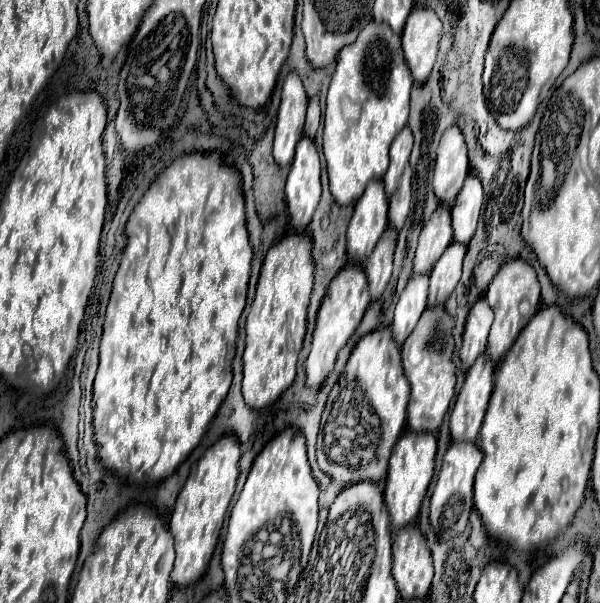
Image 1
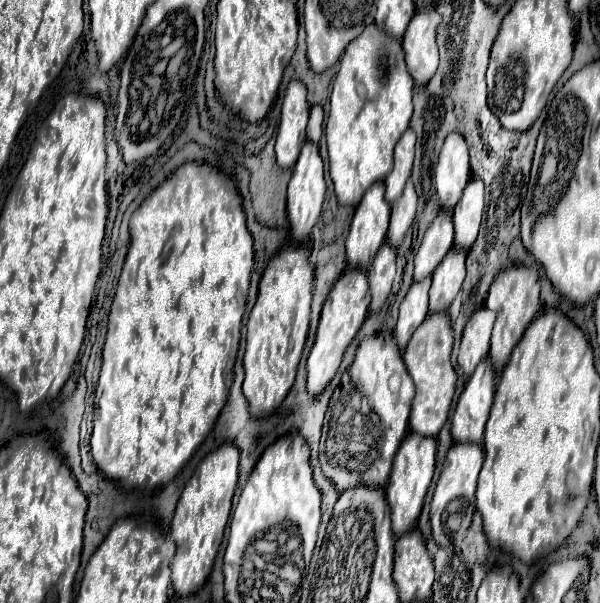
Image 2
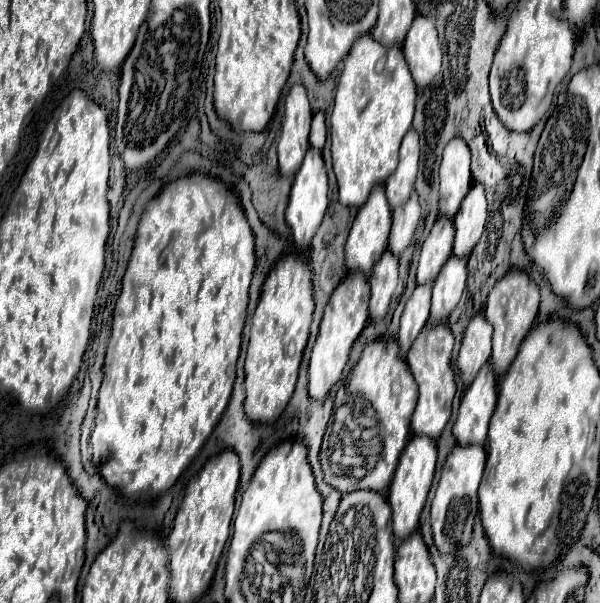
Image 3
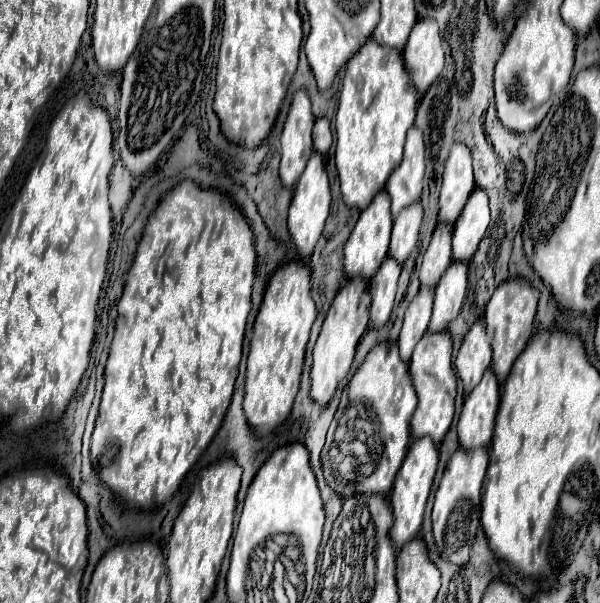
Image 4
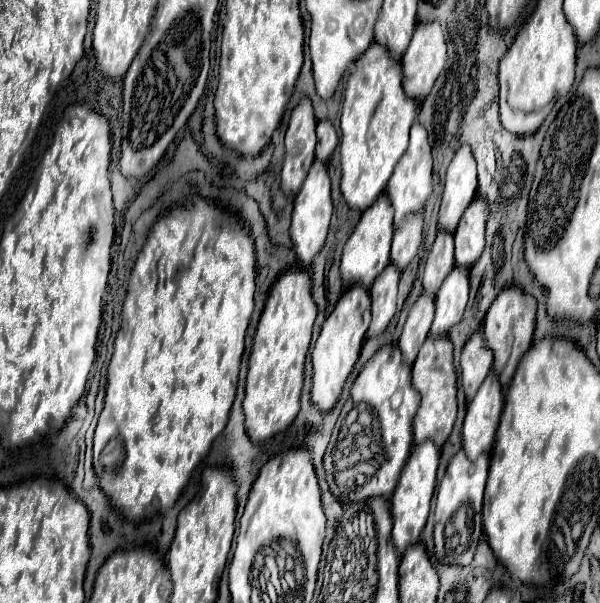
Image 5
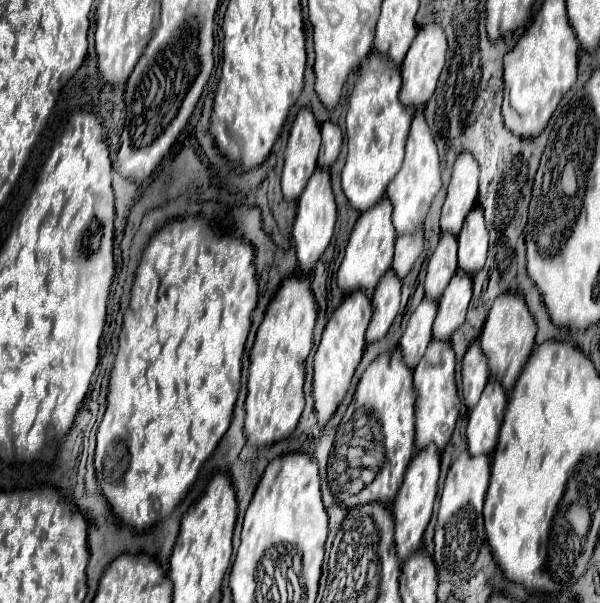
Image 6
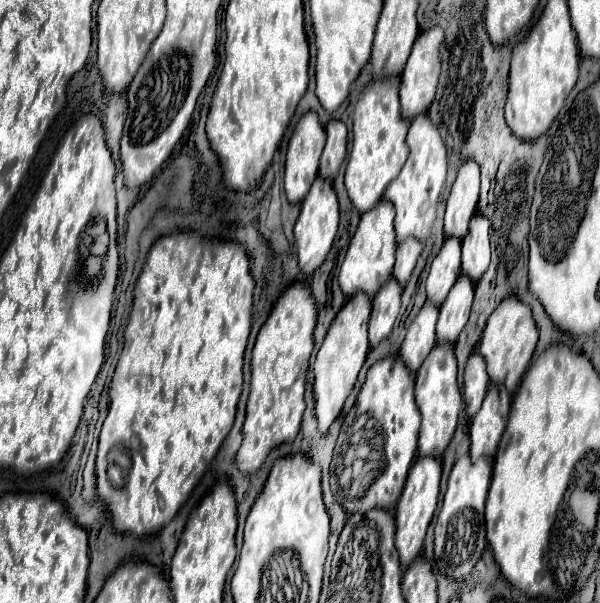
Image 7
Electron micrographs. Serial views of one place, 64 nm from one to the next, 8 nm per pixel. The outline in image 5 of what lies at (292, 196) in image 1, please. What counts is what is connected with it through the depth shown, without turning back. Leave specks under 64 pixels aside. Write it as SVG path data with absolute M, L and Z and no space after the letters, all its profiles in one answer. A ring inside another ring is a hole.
M314 160L312 168L308 170L306 180L302 182L302 188L298 190L294 198L294 210L292 210L292 226L290 226L290 238L296 248L296 256L302 266L310 266L318 250L322 248L328 232L332 216L332 198L330 198L330 178L326 172L326 164L320 160Z

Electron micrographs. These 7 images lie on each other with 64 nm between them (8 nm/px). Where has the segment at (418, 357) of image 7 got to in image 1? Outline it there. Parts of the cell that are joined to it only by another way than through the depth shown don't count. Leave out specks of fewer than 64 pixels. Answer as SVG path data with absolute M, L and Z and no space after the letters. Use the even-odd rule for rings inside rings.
M412 274L394 308L392 336L400 346L414 330L420 314L424 312L426 296L428 296L428 274Z

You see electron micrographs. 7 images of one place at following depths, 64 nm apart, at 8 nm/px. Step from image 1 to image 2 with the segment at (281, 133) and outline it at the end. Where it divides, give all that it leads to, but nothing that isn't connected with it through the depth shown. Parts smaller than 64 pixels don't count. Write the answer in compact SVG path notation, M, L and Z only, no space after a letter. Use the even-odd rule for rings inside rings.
M290 80L284 92L282 114L276 134L276 160L282 168L292 168L298 160L300 148L306 140L308 110L310 104L306 100L306 86L300 80Z

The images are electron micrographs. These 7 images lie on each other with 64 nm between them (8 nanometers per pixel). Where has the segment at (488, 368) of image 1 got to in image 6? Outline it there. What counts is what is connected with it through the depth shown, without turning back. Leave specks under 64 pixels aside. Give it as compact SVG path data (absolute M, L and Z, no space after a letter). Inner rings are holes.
M488 380L476 408L468 414L466 438L472 456L492 454L498 442L498 430L506 410L506 392L498 380Z

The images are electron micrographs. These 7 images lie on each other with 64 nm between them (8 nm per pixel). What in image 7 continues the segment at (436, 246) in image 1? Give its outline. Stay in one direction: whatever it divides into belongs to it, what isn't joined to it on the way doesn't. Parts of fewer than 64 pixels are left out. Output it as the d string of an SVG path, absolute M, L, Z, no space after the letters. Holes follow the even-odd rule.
M446 238L440 252L432 260L428 272L428 280L426 280L428 300L440 306L458 276L460 276L460 240Z

